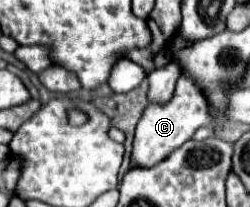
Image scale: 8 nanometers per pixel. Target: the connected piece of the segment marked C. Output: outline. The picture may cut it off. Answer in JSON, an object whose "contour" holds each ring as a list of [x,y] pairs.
{"contour":[[[186,72],[178,78],[176,90],[170,102],[166,104],[150,104],[142,112],[142,120],[136,126],[134,136],[134,150],[132,150],[132,166],[154,166],[160,160],[164,160],[172,150],[182,146],[186,140],[192,138],[192,134],[200,126],[212,126],[214,116],[210,116],[210,104],[206,104],[206,96],[198,92],[198,84],[186,76]]]}

